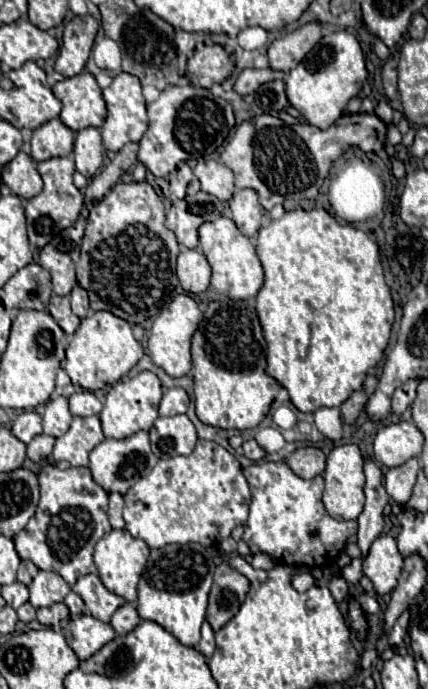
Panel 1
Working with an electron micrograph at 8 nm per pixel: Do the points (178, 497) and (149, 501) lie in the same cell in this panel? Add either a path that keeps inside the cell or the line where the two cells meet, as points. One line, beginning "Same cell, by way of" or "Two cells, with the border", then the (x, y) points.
Same cell, by way of (162, 492)

